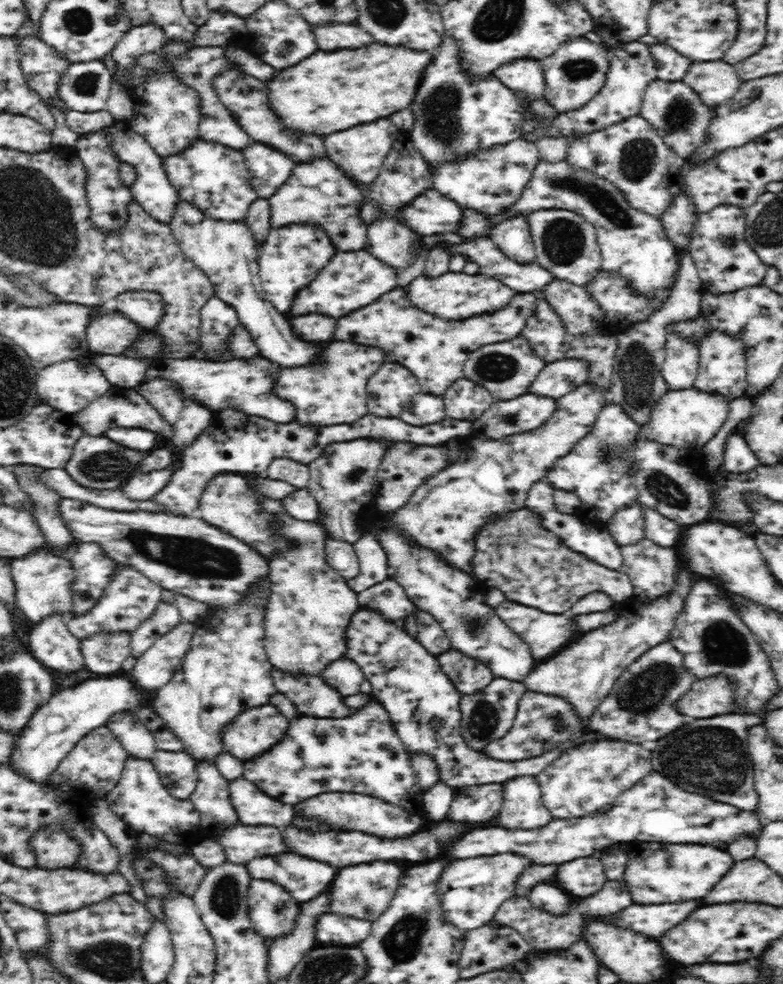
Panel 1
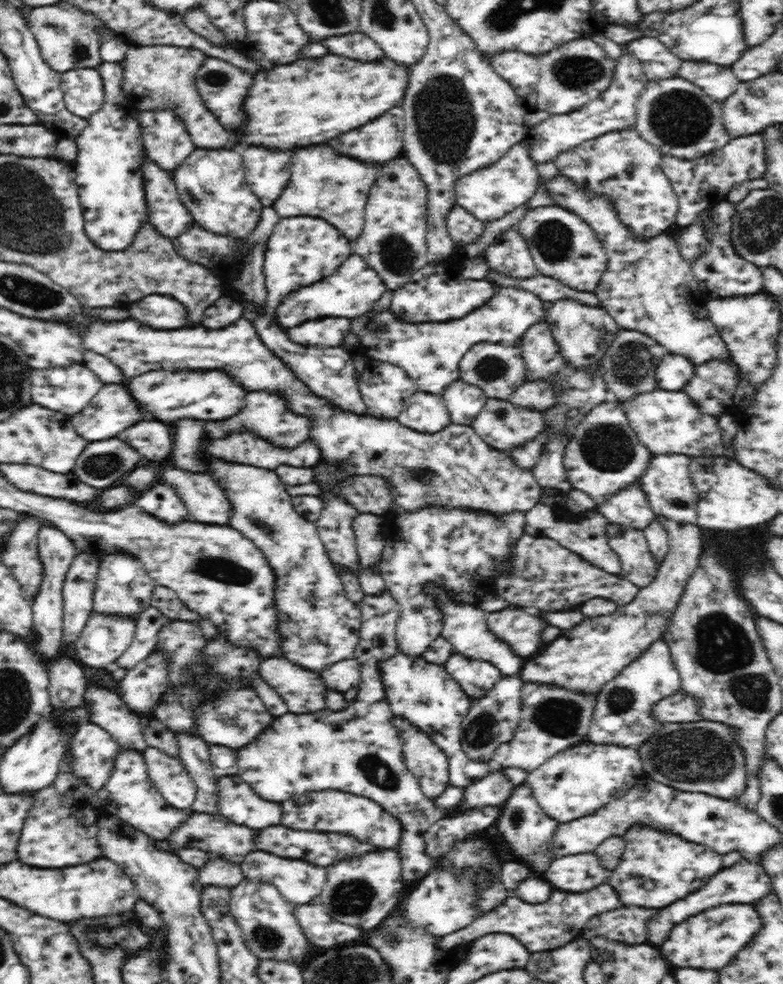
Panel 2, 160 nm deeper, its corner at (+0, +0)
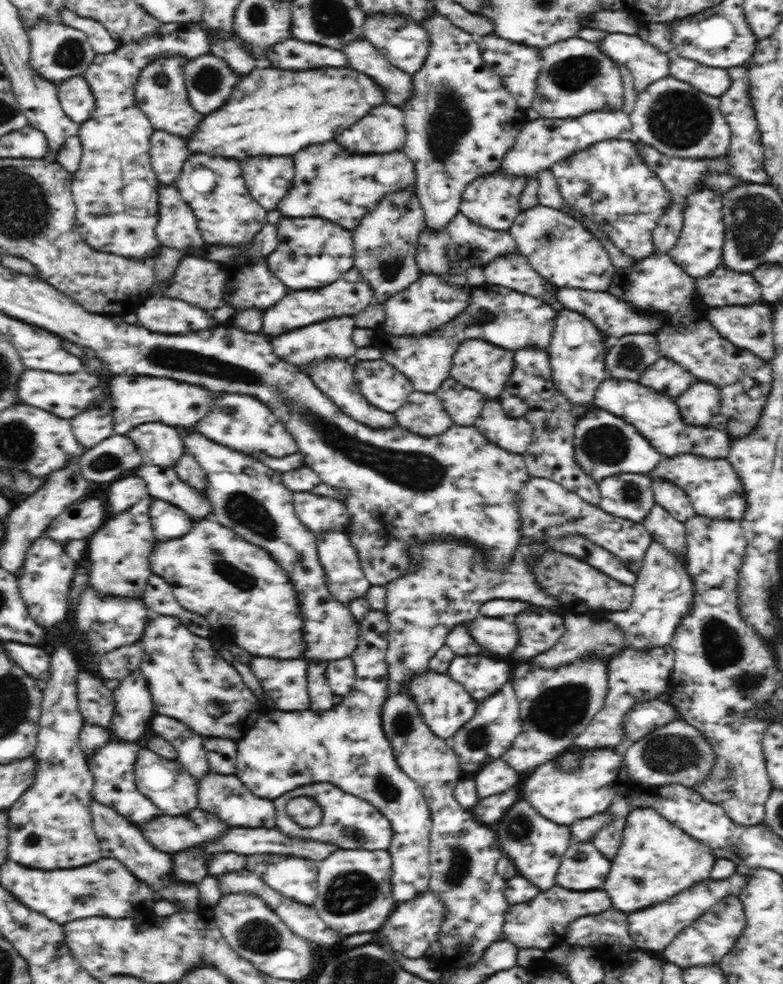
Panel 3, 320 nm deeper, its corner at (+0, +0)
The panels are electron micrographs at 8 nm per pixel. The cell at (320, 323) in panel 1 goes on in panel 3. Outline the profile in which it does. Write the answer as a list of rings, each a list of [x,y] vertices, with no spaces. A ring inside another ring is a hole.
[[[342,316],[339,318],[330,318],[330,320],[324,320],[324,322],[318,322],[312,326],[304,326],[304,328],[298,328],[298,330],[292,330],[288,334],[280,334],[276,338],[270,340],[274,354],[289,362],[294,366],[303,368],[306,366],[312,366],[314,362],[318,360],[324,360],[324,358],[350,358],[356,354],[358,350],[357,346],[354,346],[352,342],[352,332],[354,331],[356,324],[353,318]]]

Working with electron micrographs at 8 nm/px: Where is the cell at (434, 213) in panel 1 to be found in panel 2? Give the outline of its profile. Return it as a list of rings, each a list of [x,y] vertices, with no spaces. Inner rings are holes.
[[[458,204],[446,216],[448,233],[454,242],[458,242],[457,246],[466,246],[476,242],[482,236],[485,224]]]

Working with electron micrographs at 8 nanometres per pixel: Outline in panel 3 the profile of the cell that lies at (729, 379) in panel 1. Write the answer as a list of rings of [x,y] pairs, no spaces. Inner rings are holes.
[[[697,379],[686,392],[676,397],[681,417],[692,426],[711,424],[712,417],[719,414],[719,404],[718,386]]]

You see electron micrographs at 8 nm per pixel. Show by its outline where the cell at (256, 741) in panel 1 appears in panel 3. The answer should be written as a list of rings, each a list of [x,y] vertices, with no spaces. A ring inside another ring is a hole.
[[[155,616],[143,630],[140,641],[144,656],[138,668],[148,681],[155,712],[179,720],[204,738],[244,738],[266,708],[246,686],[238,669],[212,647],[211,638],[192,634],[174,616]]]

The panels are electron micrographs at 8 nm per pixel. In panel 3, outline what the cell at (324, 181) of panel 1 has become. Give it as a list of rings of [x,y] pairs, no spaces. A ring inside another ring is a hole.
[[[324,142],[308,146],[294,154],[296,176],[292,190],[278,203],[277,209],[284,217],[320,217],[338,222],[345,229],[353,231],[365,214],[368,214],[386,196],[416,184],[414,163],[402,152],[390,154],[350,154],[338,142]],[[310,182],[310,184],[306,184]],[[308,188],[308,192],[304,190]]]

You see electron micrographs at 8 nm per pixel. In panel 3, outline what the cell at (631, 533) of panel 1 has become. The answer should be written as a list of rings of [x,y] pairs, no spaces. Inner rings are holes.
[[[622,473],[607,476],[597,485],[601,496],[598,507],[608,514],[641,523],[655,505],[652,479],[647,474]]]

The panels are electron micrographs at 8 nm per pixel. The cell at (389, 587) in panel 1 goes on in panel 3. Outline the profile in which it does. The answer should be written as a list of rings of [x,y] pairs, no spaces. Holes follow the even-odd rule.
[[[369,609],[359,623],[358,647],[352,655],[356,673],[352,692],[330,710],[266,710],[248,734],[237,740],[235,775],[260,798],[272,800],[310,782],[330,782],[372,804],[390,820],[394,832],[387,851],[391,853],[391,893],[399,904],[429,890],[432,813],[421,786],[398,767],[382,730],[382,705],[390,696],[385,661],[388,629],[387,612]]]

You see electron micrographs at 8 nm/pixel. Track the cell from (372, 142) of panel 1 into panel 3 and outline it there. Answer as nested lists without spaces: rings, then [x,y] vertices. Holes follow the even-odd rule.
[[[374,106],[360,122],[344,130],[336,142],[360,154],[403,150],[406,140],[404,111],[394,106]]]

